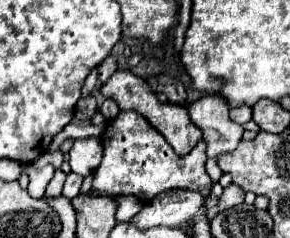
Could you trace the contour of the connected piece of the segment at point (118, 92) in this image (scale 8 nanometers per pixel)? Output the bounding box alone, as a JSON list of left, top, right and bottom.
[101,71,201,155]

